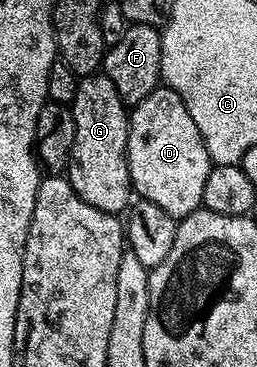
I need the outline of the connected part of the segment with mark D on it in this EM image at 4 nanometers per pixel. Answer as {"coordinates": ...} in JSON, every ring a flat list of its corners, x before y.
{"coordinates":[[160,85,144,101,133,104,129,117,126,160,133,194,160,205,176,221,199,210,212,164,200,129,196,129,180,93]]}

